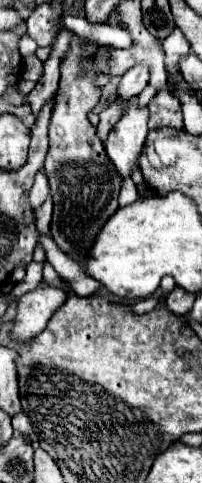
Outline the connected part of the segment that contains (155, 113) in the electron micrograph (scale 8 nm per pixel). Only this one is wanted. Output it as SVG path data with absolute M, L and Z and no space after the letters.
M160 89L158 95L148 103L150 107L150 129L158 127L172 127L172 129L184 129L182 121L182 103L172 95L170 89Z

